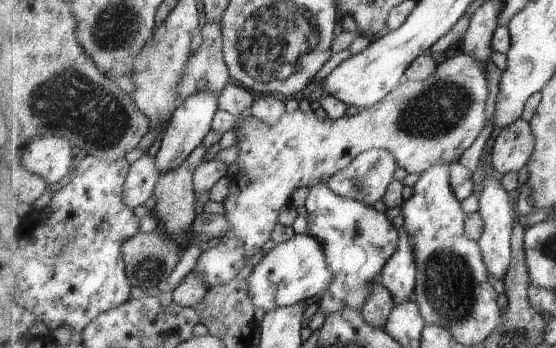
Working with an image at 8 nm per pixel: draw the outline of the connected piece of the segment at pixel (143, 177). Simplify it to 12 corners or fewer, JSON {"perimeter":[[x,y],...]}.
{"perimeter":[[156,156],[132,164],[124,202],[137,208],[154,196],[160,173]]}

